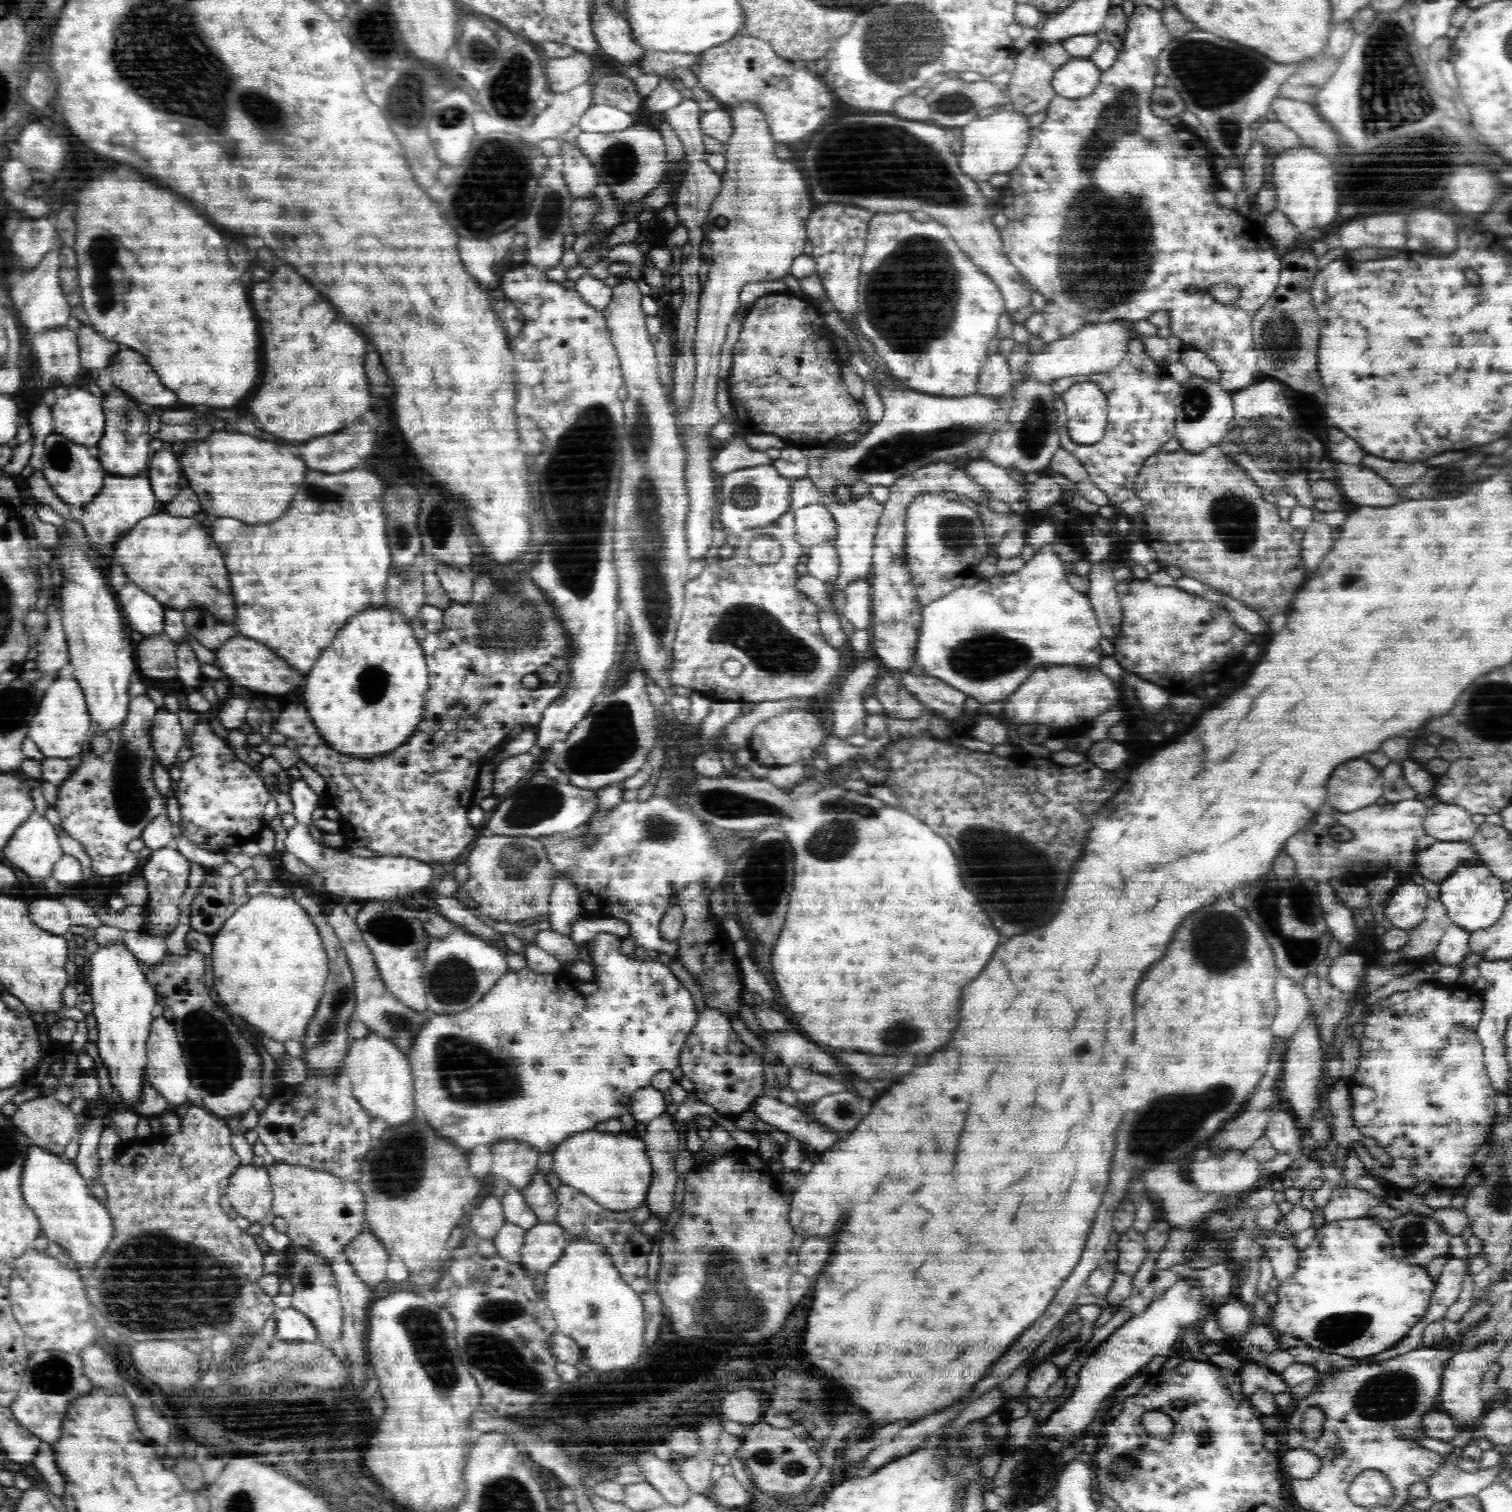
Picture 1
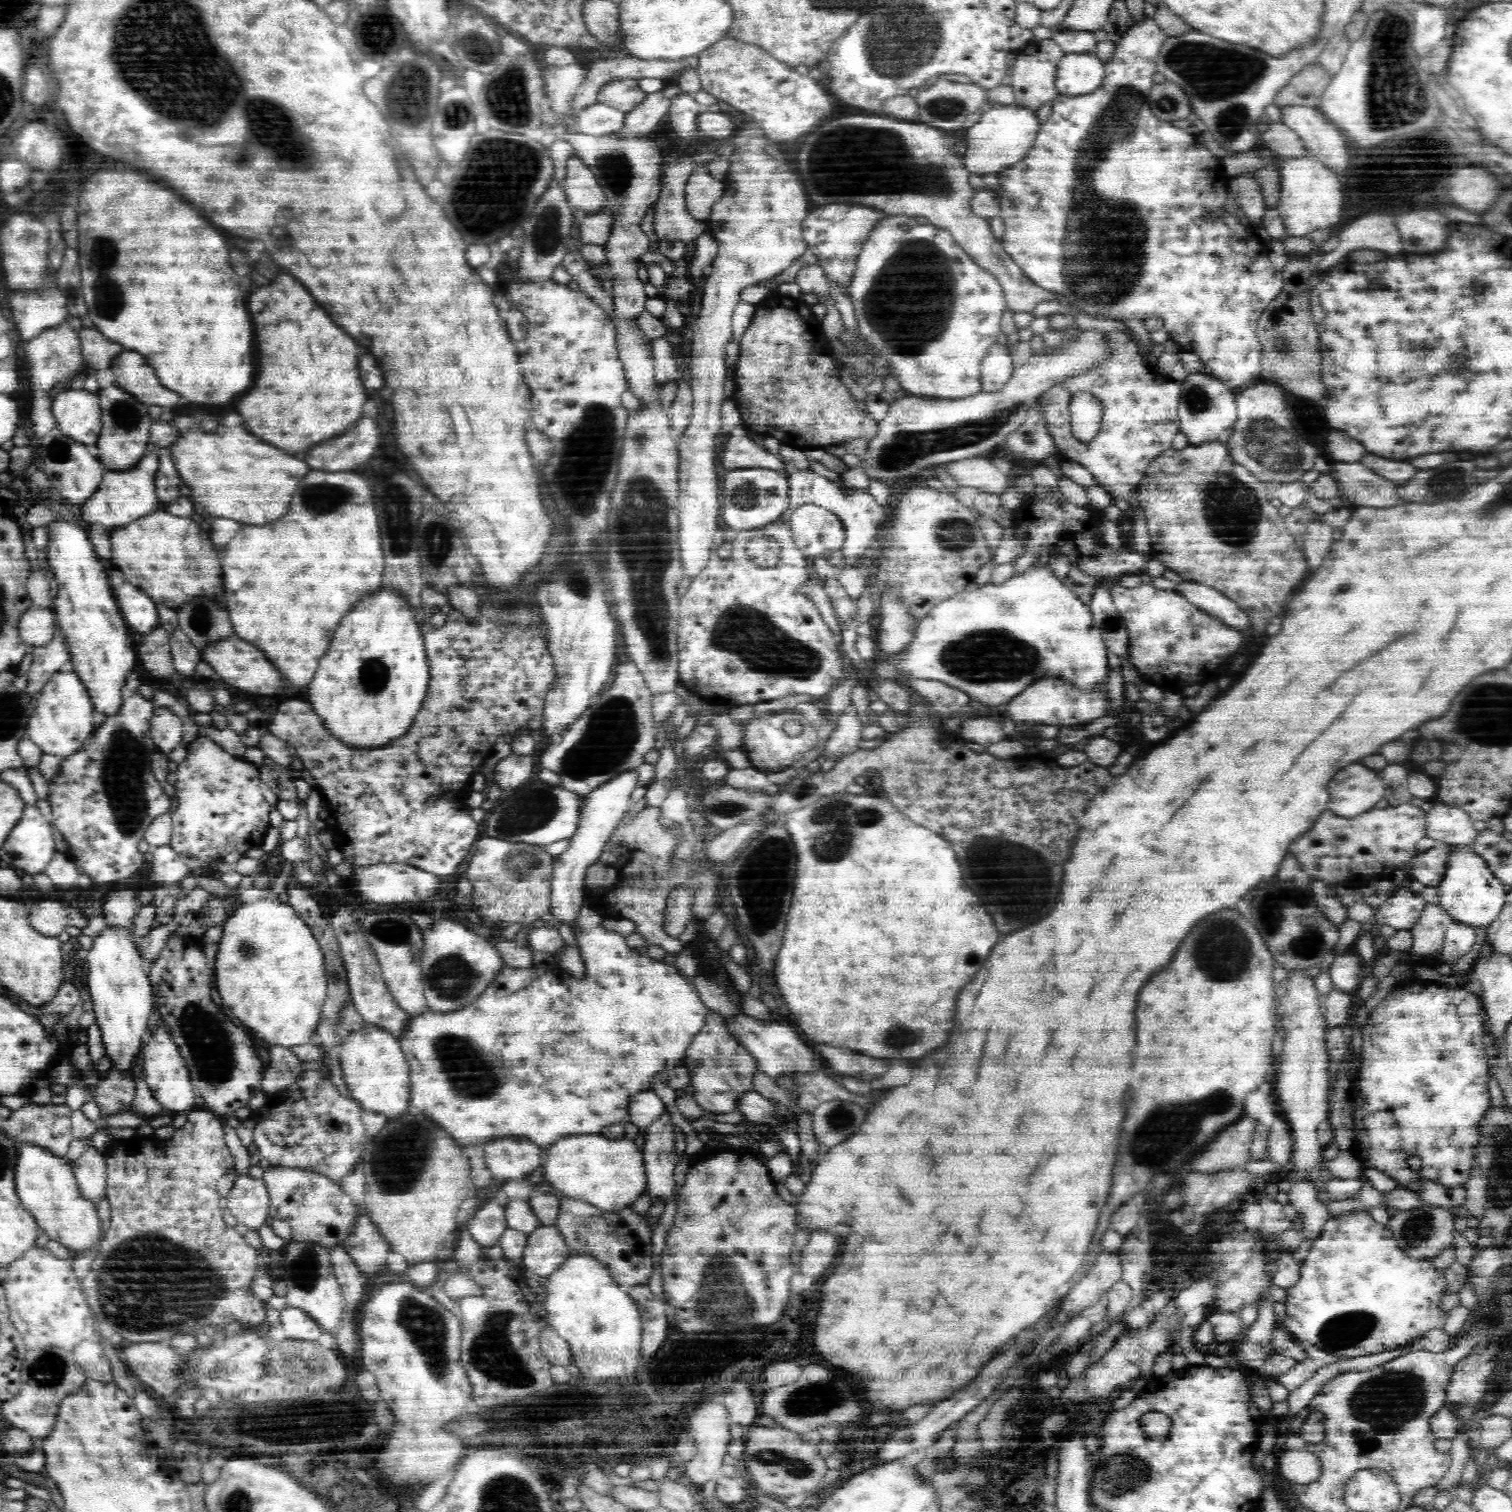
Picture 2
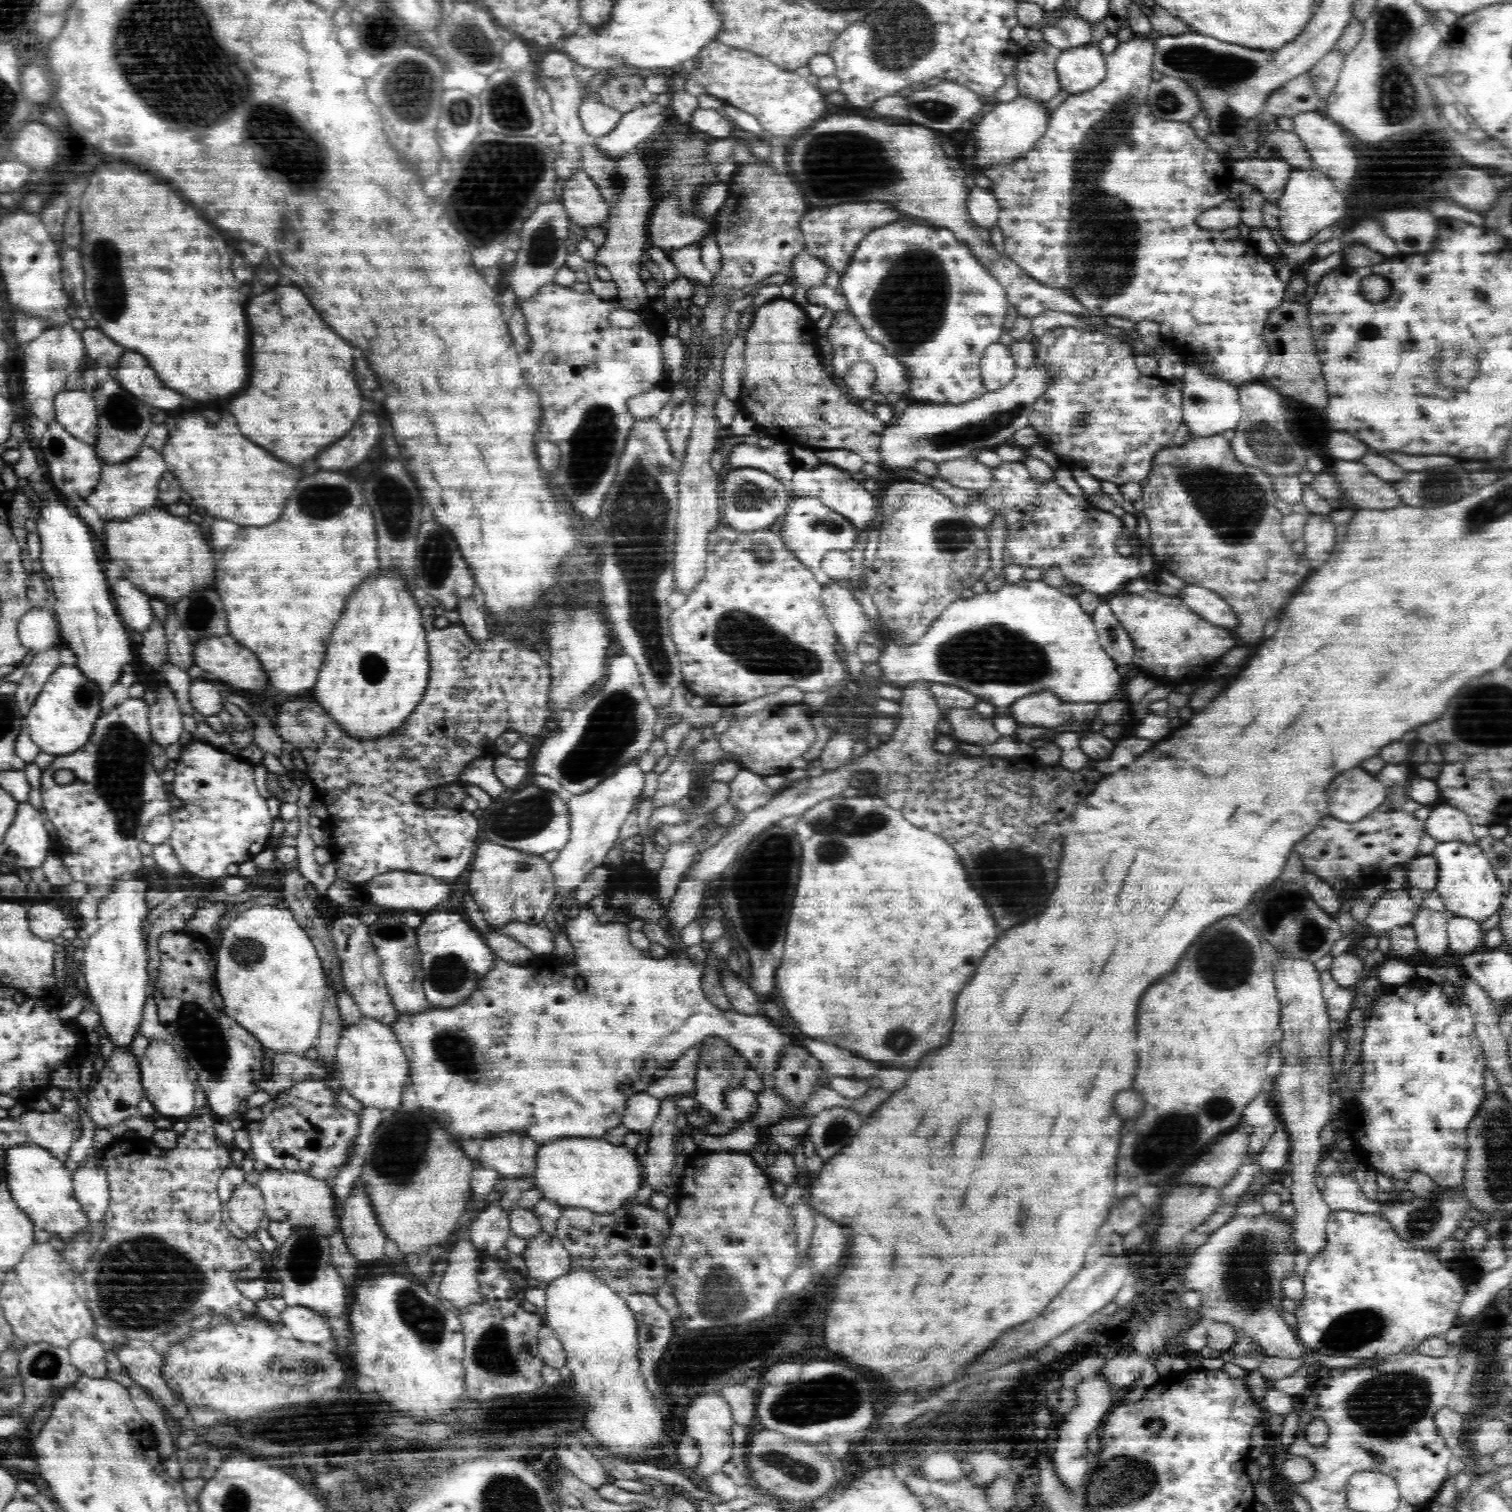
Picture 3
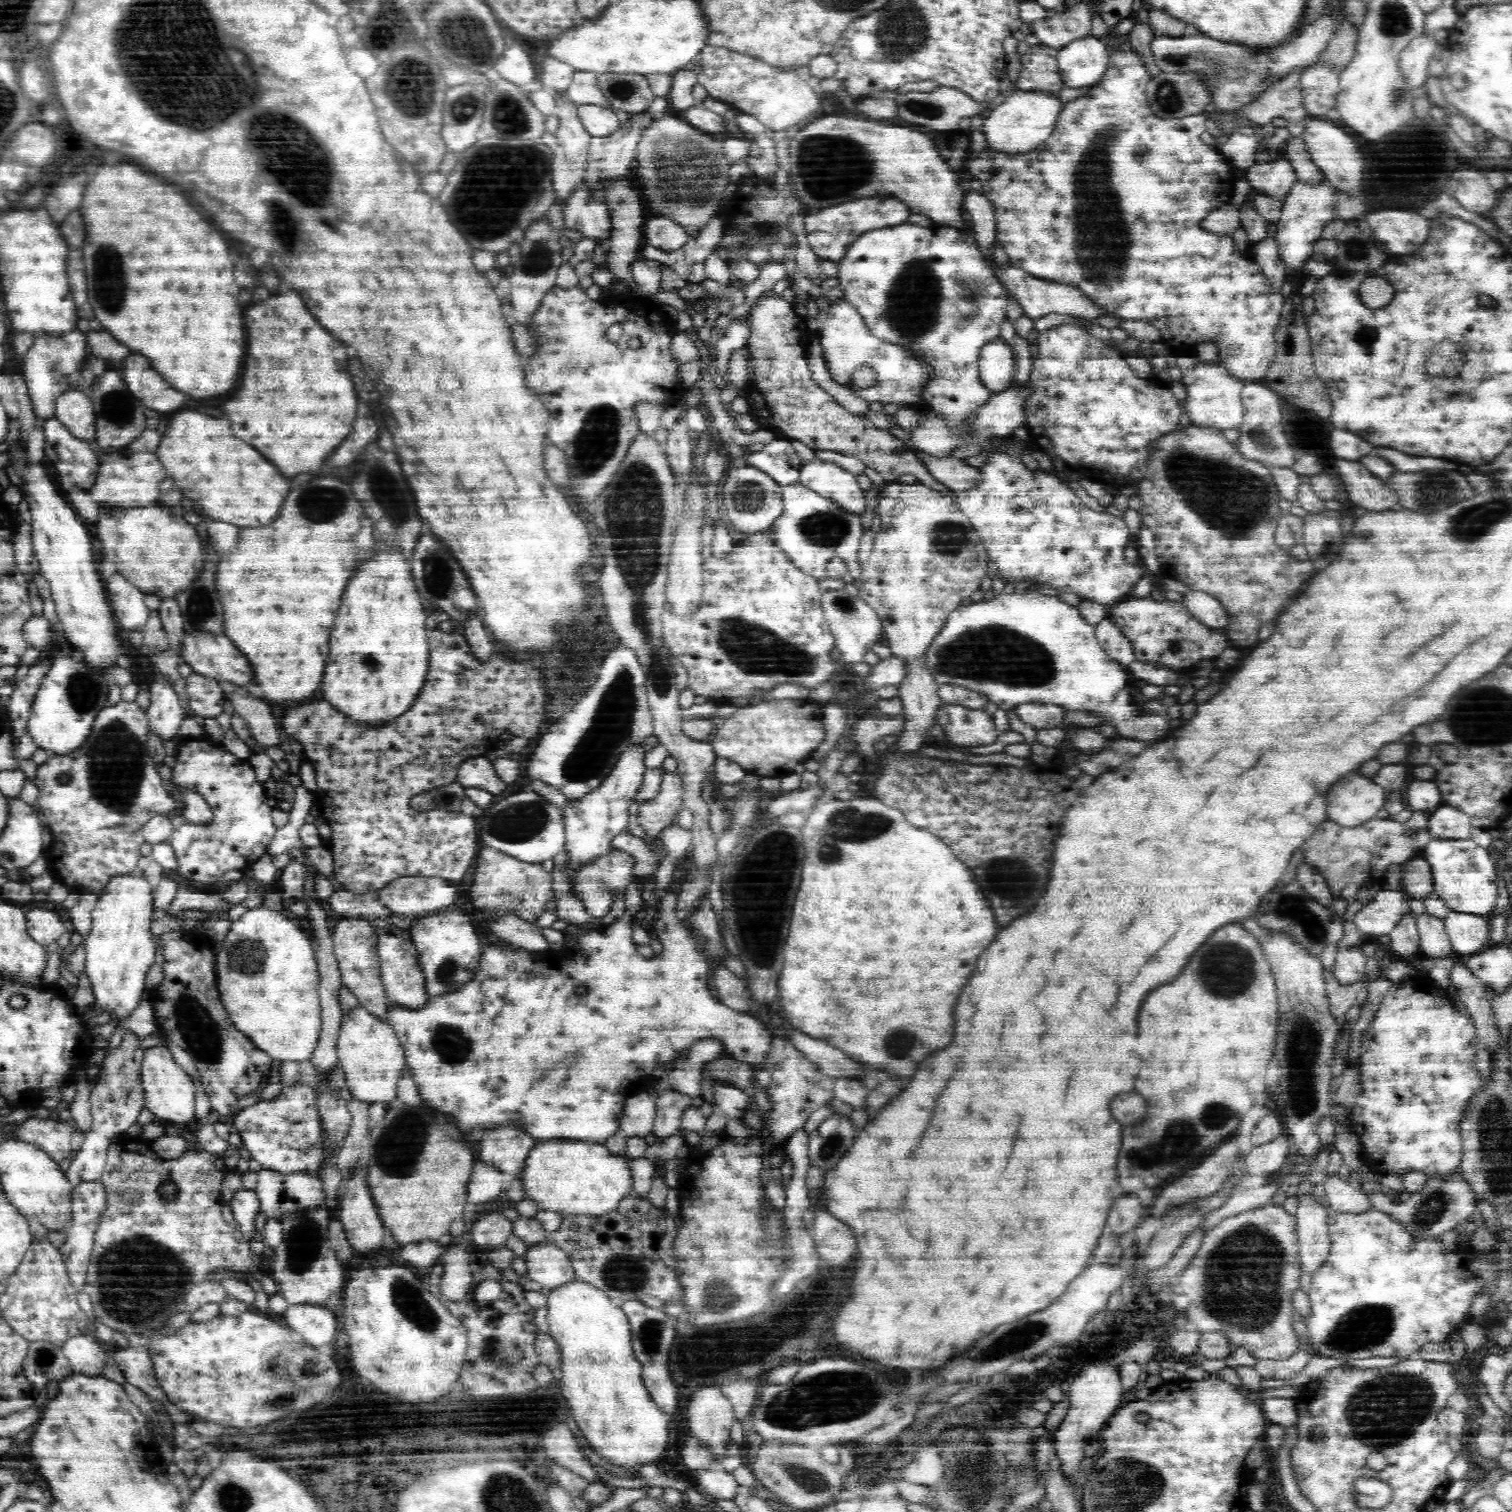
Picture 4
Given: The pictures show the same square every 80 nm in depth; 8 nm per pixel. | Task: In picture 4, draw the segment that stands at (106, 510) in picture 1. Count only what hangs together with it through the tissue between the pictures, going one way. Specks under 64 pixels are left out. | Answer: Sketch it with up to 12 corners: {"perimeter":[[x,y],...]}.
{"perimeter":[[152,452],[108,460],[90,490],[116,508],[158,502],[166,470]]}

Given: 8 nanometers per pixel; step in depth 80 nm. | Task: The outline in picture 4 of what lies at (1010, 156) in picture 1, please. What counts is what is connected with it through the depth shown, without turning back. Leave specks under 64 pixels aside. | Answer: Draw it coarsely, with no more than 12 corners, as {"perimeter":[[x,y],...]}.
{"perimeter":[[1015,90],[982,128],[993,154],[1048,140],[1058,93]]}

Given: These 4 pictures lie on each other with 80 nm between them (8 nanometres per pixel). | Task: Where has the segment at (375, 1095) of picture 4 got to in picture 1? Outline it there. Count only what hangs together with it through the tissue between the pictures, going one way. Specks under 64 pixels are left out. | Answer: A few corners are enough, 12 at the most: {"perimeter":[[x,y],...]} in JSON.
{"perimeter":[[372,1032],[341,1069],[353,1096],[387,1126],[414,1120],[407,1055]]}

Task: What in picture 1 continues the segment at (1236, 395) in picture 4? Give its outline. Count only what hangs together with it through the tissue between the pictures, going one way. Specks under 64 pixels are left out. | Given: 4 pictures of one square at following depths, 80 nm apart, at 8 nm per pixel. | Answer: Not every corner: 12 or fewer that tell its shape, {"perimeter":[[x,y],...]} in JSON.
{"perimeter":[[1192,375],[1175,399],[1181,449],[1220,444],[1233,392]]}

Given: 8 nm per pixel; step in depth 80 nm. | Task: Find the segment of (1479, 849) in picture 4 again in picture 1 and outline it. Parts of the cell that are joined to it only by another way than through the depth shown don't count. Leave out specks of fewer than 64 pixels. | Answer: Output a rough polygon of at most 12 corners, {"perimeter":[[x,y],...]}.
{"perimeter":[[1482,862],[1439,883],[1453,924],[1470,932],[1495,925],[1508,899]]}

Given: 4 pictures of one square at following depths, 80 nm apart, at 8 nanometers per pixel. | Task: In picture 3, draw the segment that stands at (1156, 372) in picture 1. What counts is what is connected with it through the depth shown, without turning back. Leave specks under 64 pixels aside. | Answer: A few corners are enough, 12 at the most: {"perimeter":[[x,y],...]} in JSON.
{"perimeter":[[1037,337],[1054,382],[1029,425],[1059,462],[1145,481],[1181,390],[1136,368],[1131,339]]}

